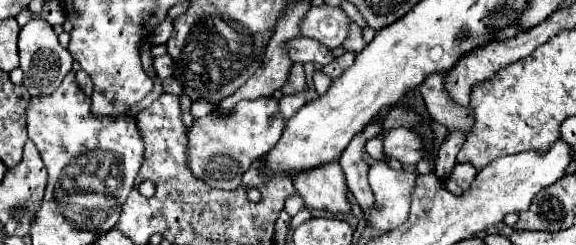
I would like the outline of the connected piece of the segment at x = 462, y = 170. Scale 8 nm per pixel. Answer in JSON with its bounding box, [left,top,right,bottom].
[443,164,477,196]

